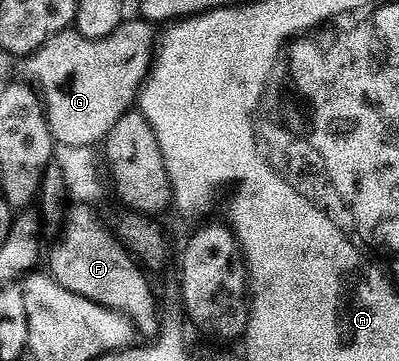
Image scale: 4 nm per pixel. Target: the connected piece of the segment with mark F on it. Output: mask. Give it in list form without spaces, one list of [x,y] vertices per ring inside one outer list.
[[[73,204],[66,209],[64,225],[59,230],[61,235],[49,254],[49,277],[63,288],[129,318],[138,335],[156,335],[159,302],[155,296],[153,299],[153,292],[145,280],[146,273],[121,244],[118,235],[93,219],[92,209],[94,207],[89,204]]]

